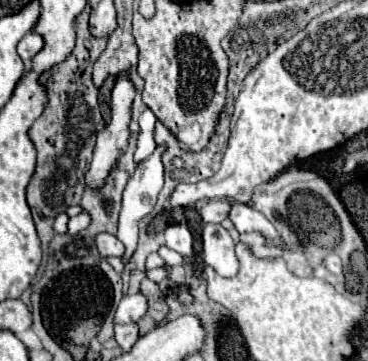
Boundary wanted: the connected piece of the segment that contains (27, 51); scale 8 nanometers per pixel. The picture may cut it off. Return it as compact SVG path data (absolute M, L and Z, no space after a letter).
M27 33L27 35L19 41L19 45L17 45L17 53L19 53L19 57L21 57L23 63L25 63L25 59L31 59L41 47L43 47L43 39L41 39L39 35Z

